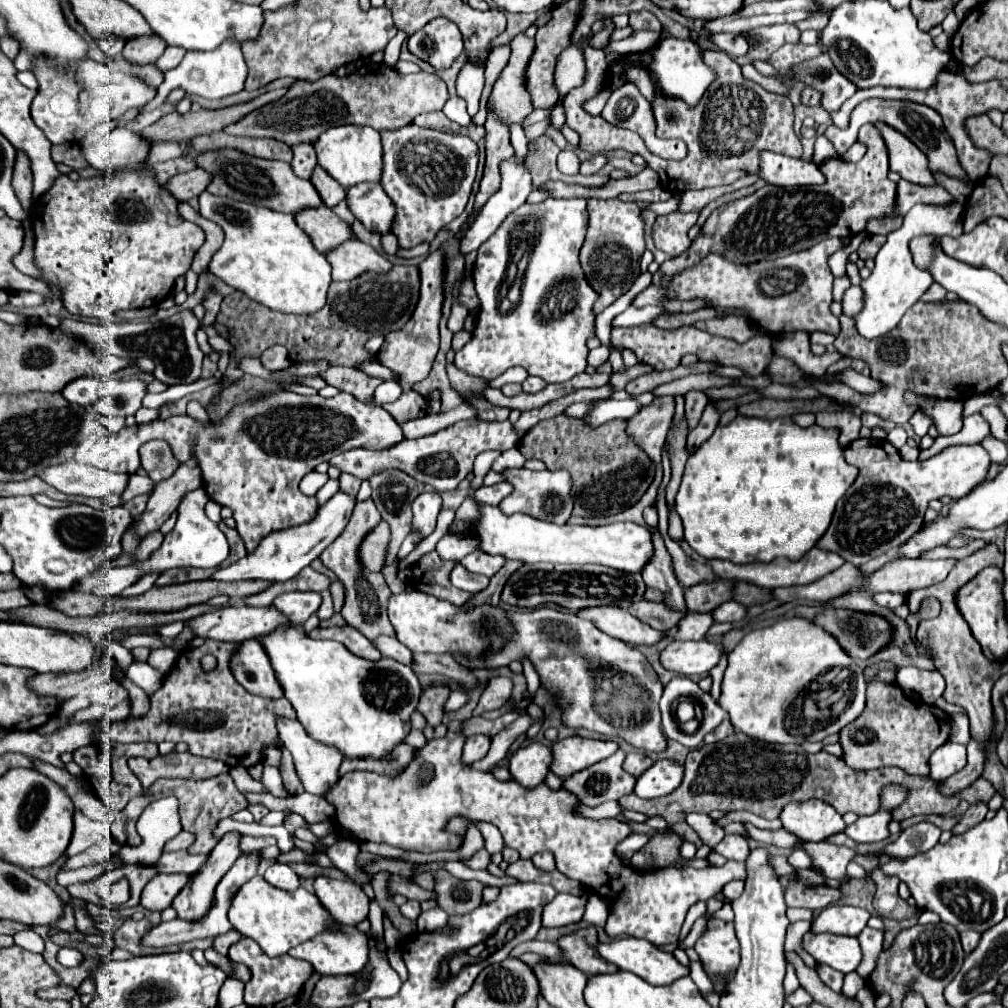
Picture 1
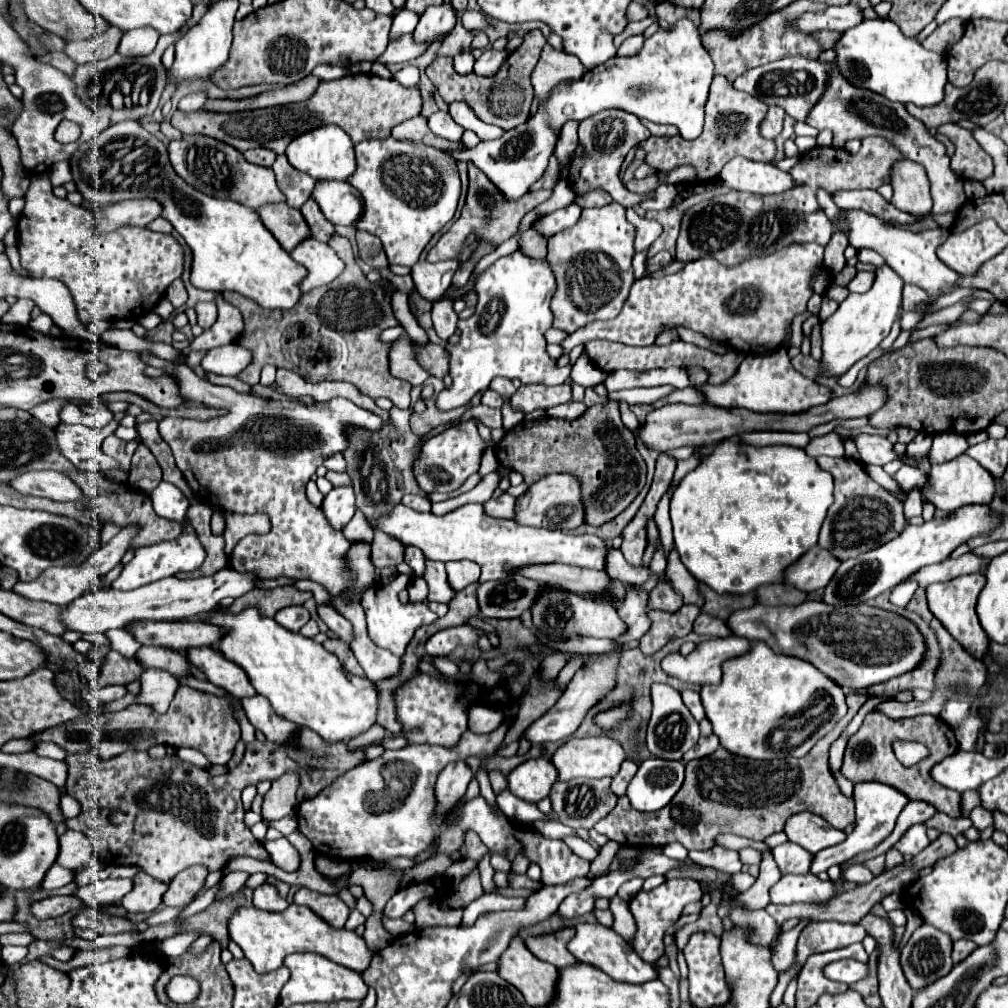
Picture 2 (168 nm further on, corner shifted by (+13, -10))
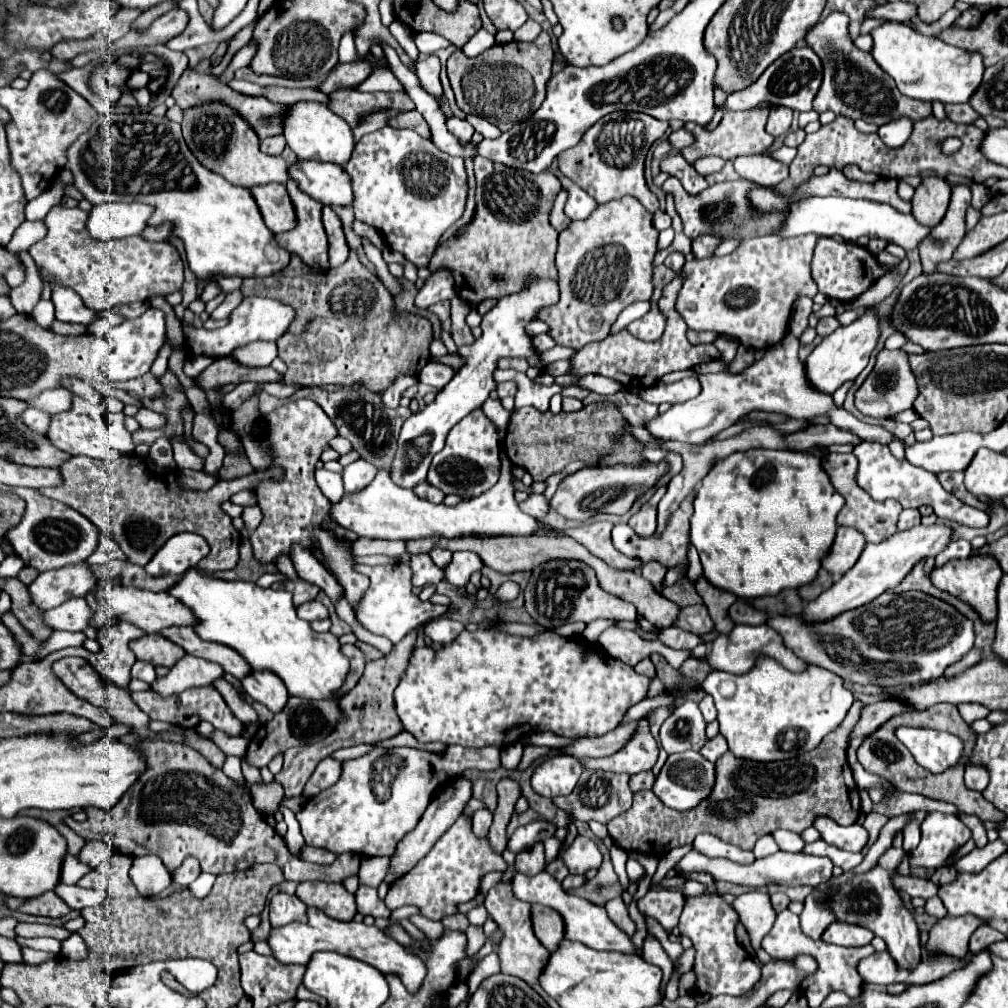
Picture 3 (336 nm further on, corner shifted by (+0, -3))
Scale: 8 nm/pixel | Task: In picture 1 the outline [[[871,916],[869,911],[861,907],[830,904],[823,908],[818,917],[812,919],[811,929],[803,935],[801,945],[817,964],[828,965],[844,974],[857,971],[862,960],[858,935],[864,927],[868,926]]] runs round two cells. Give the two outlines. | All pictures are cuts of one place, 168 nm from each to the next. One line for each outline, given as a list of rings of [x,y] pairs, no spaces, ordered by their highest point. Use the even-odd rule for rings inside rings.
[[[828,905],[812,919],[814,933],[829,932],[836,935],[858,936],[868,926],[872,915],[866,909],[853,905]]]
[[[811,928],[803,935],[801,945],[817,964],[828,965],[844,974],[857,971],[862,960],[858,936],[814,933]]]

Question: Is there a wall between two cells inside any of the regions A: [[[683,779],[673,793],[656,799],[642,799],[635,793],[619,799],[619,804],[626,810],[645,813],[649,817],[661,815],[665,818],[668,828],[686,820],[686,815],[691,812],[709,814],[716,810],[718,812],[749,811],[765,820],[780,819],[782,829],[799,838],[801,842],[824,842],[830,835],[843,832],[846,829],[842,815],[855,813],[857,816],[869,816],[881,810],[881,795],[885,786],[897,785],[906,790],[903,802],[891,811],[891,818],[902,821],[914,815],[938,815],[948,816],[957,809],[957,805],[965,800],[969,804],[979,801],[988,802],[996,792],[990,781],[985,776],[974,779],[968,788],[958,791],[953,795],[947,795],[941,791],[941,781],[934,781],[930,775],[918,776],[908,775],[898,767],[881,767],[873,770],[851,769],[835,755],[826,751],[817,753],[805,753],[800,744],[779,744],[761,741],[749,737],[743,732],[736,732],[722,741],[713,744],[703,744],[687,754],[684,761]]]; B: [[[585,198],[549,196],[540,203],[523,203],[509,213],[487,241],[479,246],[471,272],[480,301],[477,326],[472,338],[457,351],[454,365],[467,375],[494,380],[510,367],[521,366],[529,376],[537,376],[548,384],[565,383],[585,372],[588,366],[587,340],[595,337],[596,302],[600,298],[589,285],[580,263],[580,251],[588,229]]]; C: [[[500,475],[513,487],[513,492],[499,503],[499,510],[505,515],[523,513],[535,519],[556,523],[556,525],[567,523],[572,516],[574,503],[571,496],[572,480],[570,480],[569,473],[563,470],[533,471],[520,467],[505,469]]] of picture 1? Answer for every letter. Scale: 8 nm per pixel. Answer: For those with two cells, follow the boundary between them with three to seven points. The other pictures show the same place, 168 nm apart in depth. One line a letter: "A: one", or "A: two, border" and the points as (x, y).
A: two, border (841, 815), (828, 803), (813, 797), (789, 802), (780, 810), (778, 818)
B: one
C: one

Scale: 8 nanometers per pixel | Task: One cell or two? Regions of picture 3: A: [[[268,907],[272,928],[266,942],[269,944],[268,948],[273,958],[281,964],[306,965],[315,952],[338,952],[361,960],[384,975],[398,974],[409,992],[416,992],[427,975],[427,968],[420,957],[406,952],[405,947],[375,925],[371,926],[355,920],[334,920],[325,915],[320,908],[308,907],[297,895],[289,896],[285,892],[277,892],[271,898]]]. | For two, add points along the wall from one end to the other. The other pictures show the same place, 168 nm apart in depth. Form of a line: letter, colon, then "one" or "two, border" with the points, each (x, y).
A: two, border (308, 907), (305, 910), (304, 919), (295, 919), (285, 925), (272, 927)

